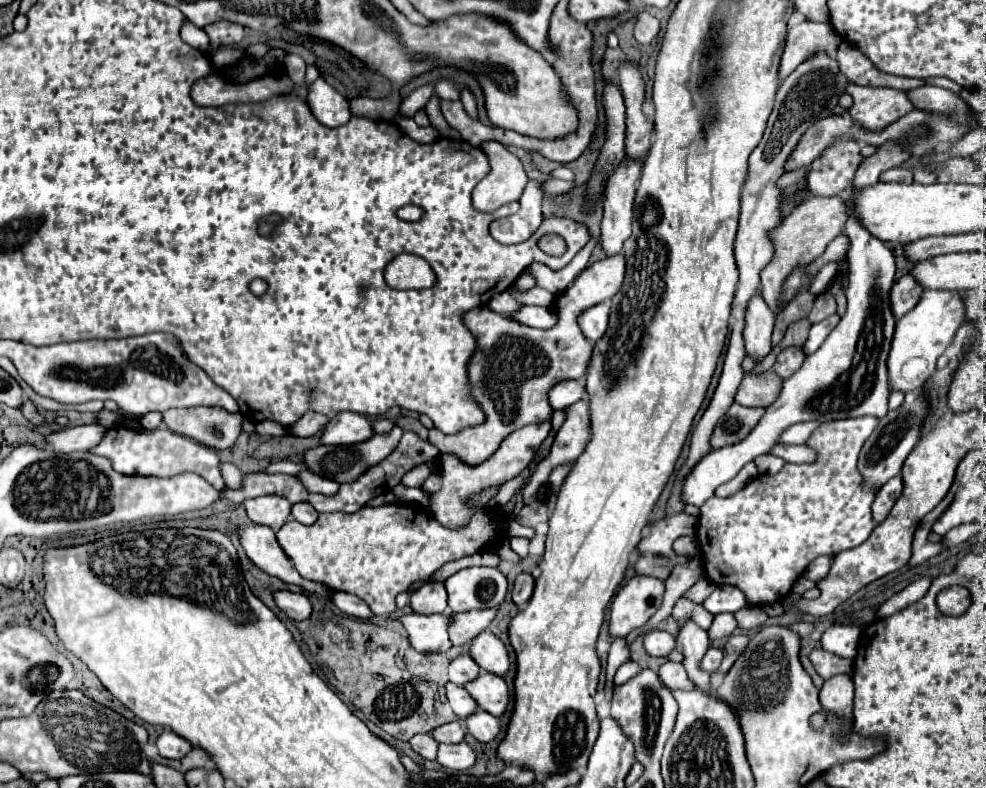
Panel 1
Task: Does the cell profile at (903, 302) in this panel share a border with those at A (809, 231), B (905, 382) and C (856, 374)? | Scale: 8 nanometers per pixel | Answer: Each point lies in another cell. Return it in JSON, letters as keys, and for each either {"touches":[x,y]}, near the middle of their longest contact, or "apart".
{"A":"apart","B":{"touches":[913,307]},"C":{"touches":[891,300]}}

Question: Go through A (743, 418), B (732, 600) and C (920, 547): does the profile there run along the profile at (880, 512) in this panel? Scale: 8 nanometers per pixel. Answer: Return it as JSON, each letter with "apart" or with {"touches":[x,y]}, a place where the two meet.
{"A":"apart","B":"apart","C":"apart"}

